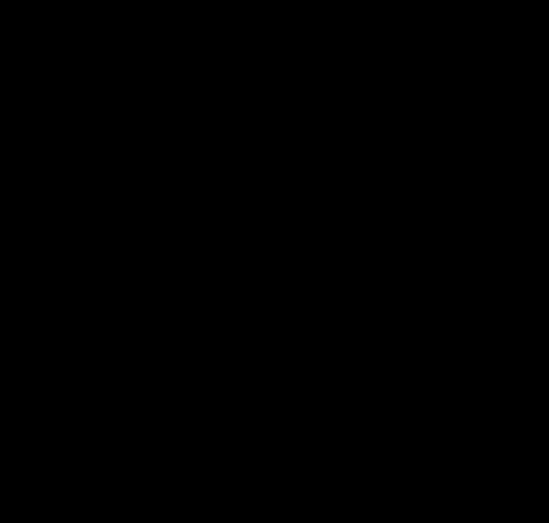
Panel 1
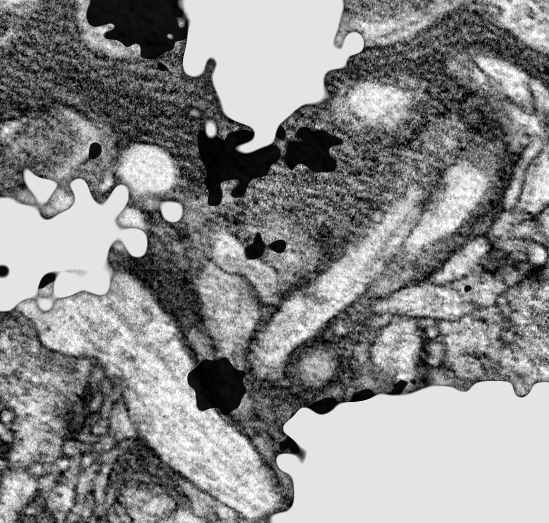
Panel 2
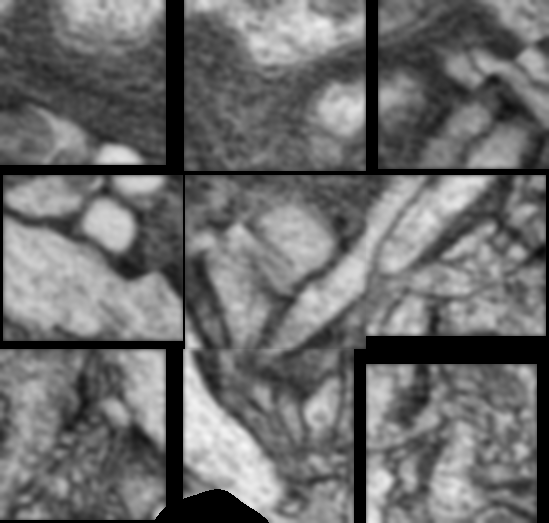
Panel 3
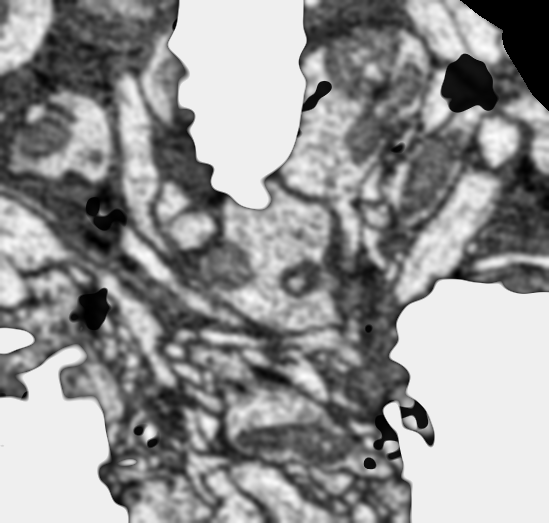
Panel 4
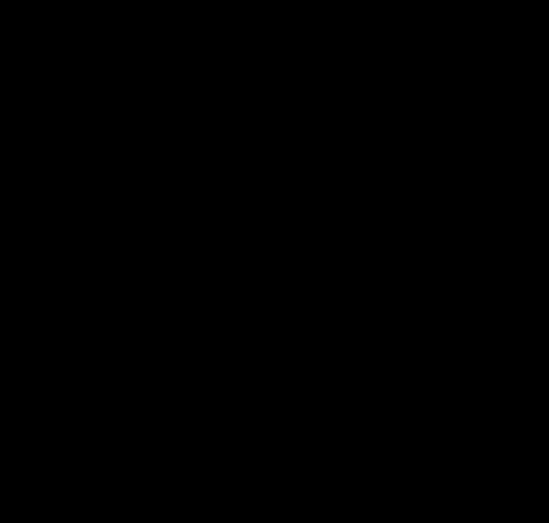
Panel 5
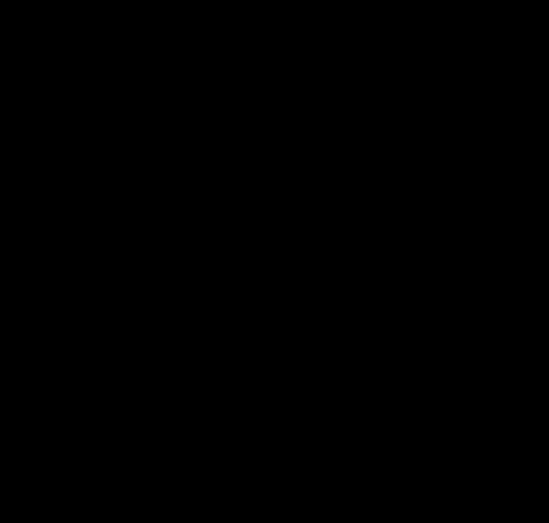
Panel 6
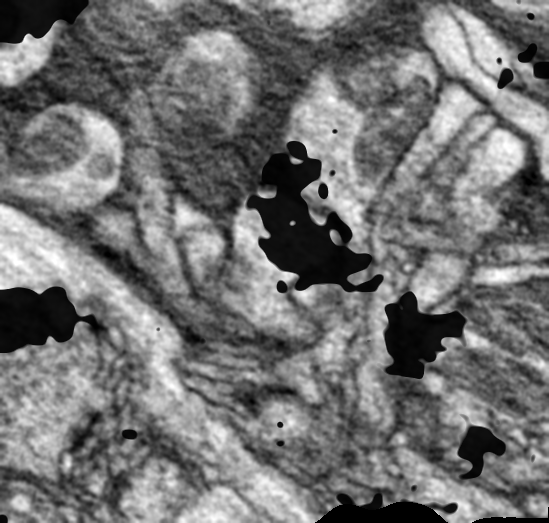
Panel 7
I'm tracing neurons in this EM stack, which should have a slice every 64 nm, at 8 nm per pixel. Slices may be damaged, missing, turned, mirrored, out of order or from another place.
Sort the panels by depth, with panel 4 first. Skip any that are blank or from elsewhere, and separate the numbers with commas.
4, 7, 3, 2

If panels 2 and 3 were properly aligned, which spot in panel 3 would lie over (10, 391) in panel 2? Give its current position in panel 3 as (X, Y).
(5, 380)

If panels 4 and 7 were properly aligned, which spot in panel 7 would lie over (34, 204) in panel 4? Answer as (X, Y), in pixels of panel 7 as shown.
(43, 216)

